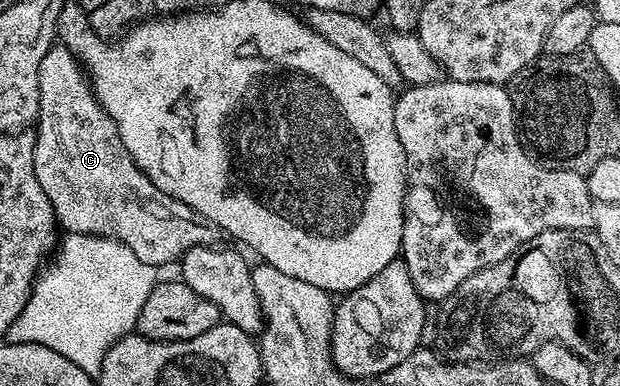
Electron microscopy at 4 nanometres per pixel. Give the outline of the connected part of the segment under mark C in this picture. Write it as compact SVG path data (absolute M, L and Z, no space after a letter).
M51 46L44 60L40 60L38 87L36 180L40 180L40 188L48 196L48 204L52 204L54 218L63 231L116 240L132 248L144 264L155 268L177 263L192 248L219 241L220 231L212 220L160 192L128 156L114 121L98 103L86 71L67 46Z

